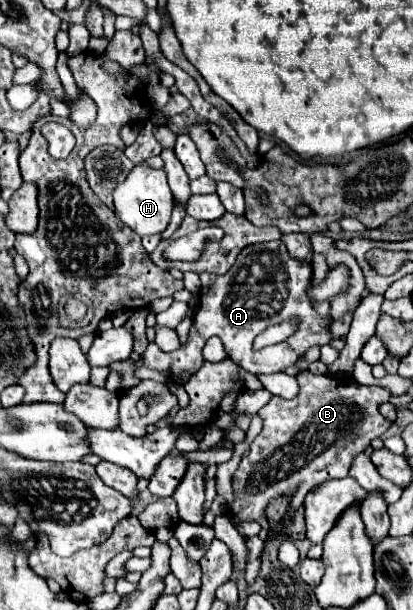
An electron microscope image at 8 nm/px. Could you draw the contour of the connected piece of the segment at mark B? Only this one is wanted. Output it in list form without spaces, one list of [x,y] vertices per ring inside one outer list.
[[[311,371],[297,373],[299,393],[293,399],[283,399],[273,395],[271,401],[259,409],[259,417],[265,421],[263,431],[251,443],[251,451],[247,457],[241,459],[239,469],[233,475],[233,493],[235,499],[229,503],[227,513],[241,521],[257,521],[259,517],[267,517],[267,505],[277,497],[291,497],[289,513],[282,522],[284,528],[289,528],[291,515],[301,507],[305,493],[331,477],[347,477],[349,465],[357,453],[363,453],[373,437],[383,437],[383,433],[393,425],[379,413],[379,405],[391,399],[389,389],[379,385],[359,385],[345,377],[329,377],[329,375],[313,375]]]

